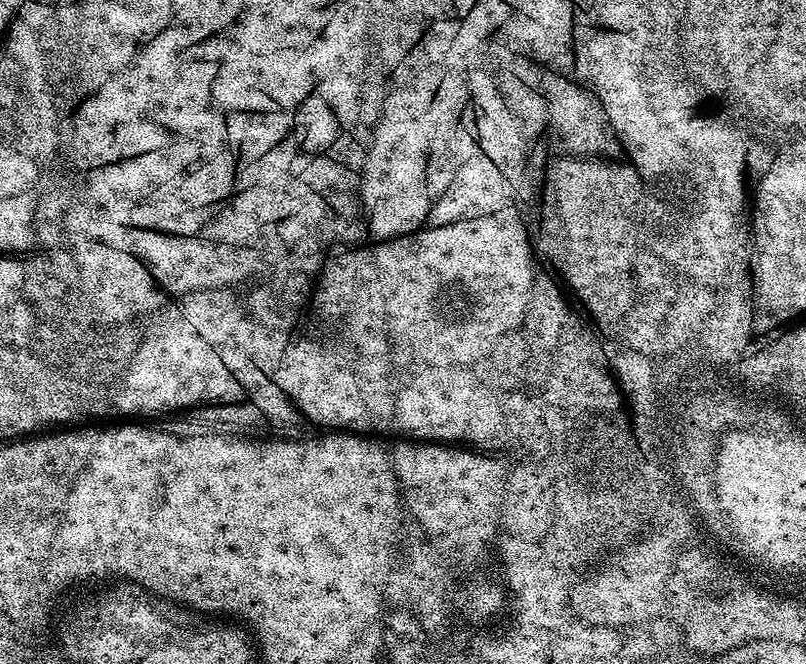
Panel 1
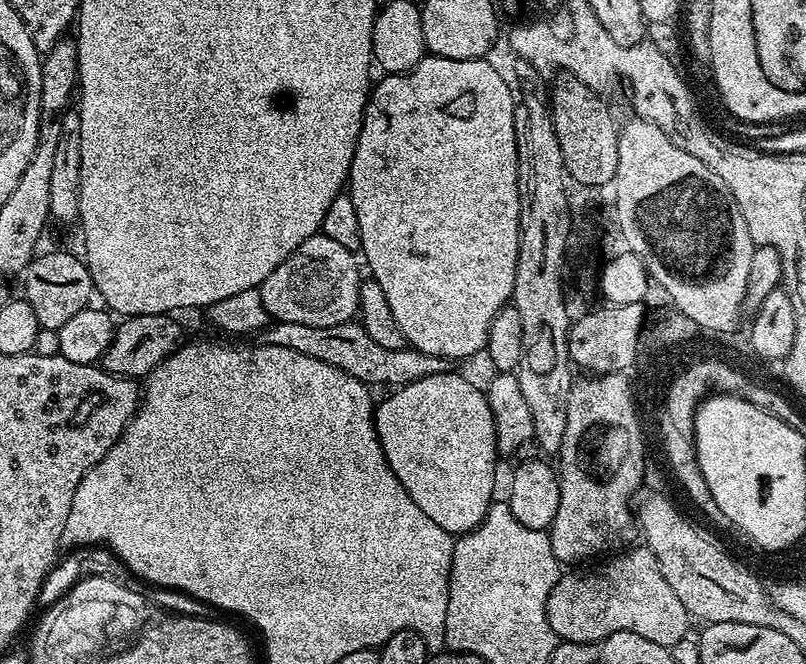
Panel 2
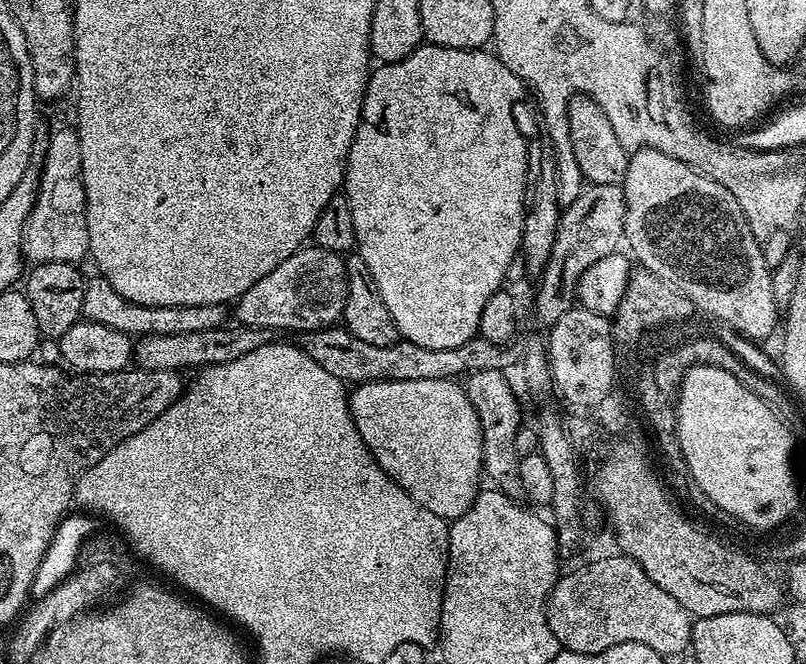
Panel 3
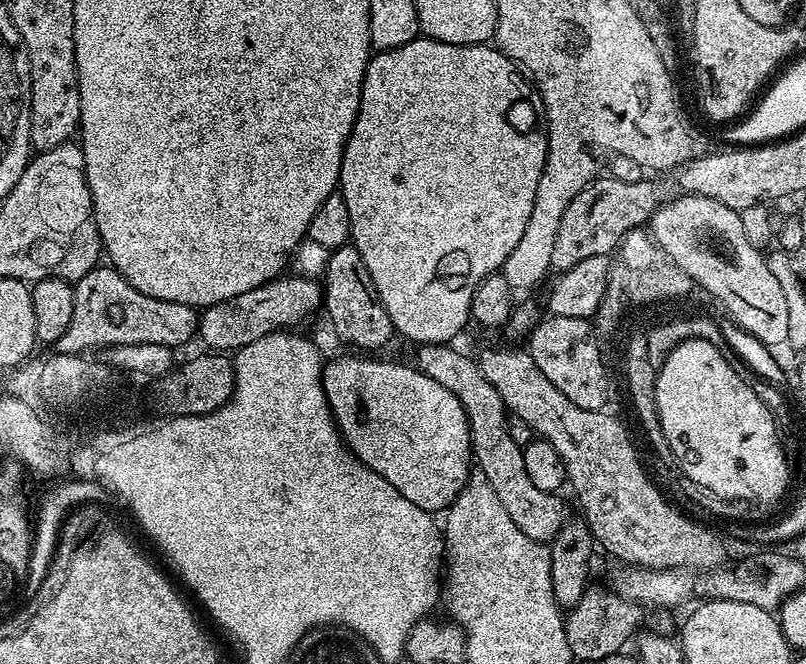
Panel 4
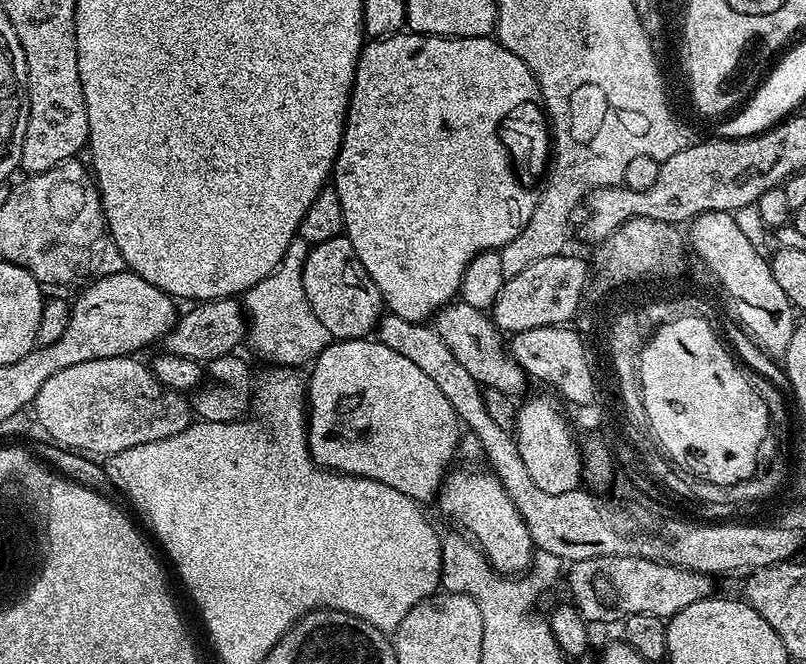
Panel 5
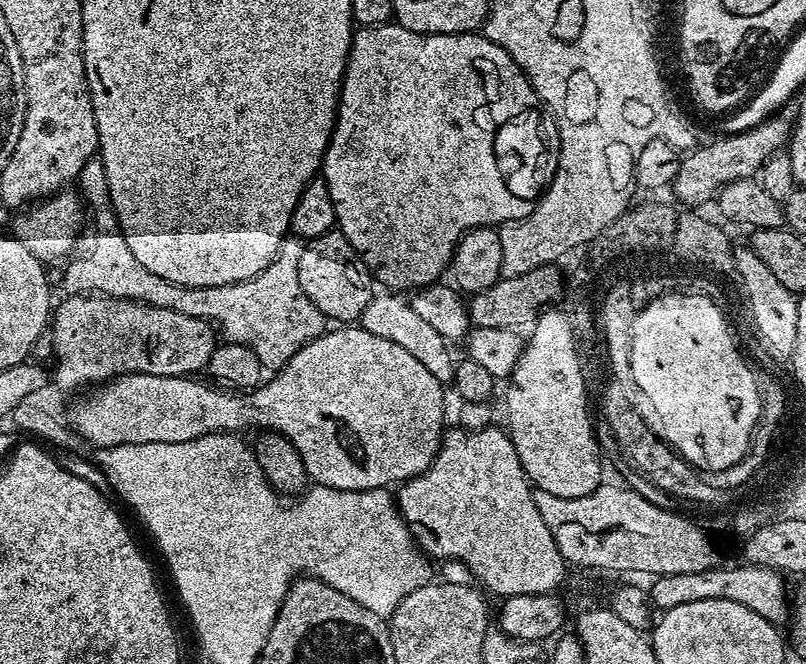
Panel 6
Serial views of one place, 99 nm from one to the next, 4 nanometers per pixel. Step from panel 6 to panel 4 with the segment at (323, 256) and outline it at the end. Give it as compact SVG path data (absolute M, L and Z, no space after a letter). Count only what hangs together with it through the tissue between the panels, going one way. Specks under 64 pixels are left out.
M354 247L331 249L328 265L322 273L322 308L325 313L328 311L328 320L333 330L346 343L353 344L356 347L353 349L380 348L394 336L390 314L386 314L386 306L382 306L378 298L374 278L370 278L370 270L366 270L362 254L358 254Z

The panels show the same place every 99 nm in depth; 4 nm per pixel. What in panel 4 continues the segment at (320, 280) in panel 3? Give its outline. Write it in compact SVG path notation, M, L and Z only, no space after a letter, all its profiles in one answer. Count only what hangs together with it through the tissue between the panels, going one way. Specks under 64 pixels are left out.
M308 274L281 275L270 280L261 288L250 290L246 294L238 294L229 300L212 304L200 312L198 340L205 344L205 349L216 354L224 354L231 350L244 348L250 342L258 342L258 338L269 336L272 332L288 330L291 324L300 324L307 316L312 316L322 308L322 288Z

